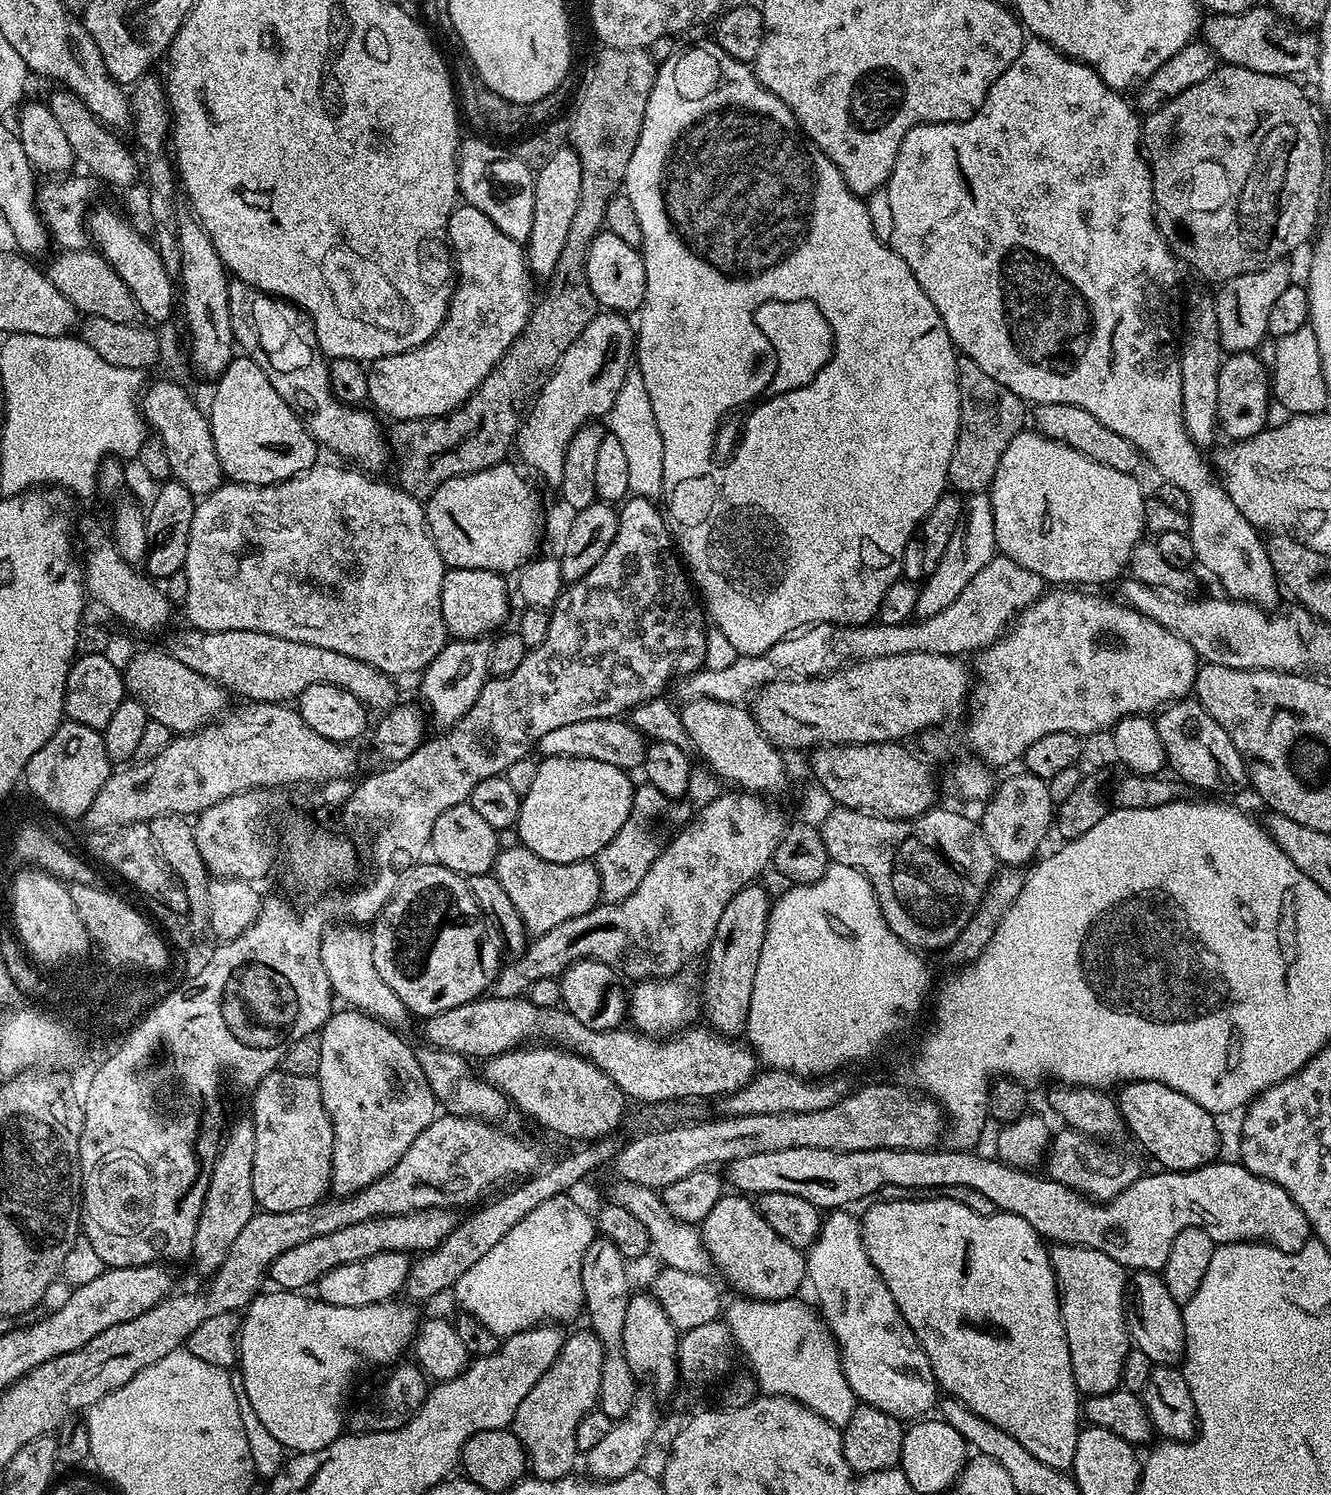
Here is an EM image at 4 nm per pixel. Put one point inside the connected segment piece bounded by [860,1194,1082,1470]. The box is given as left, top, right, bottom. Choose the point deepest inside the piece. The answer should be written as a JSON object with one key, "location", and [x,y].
{"location":[980,1293]}

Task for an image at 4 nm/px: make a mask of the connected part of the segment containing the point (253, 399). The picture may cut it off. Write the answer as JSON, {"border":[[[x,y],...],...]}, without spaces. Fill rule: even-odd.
{"border":[[[247,354],[233,355],[232,361],[226,366],[226,370],[220,373],[215,384],[216,393],[212,396],[212,412],[210,408],[212,433],[214,434],[214,446],[218,450],[218,460],[222,462],[222,470],[229,481],[238,484],[258,484],[261,486],[266,484],[281,484],[283,480],[289,480],[291,476],[300,476],[308,468],[312,467],[313,464],[317,463],[318,456],[316,456],[316,451],[318,451],[318,445],[316,440],[308,433],[308,428],[301,422],[294,409],[282,398],[282,394],[278,394],[278,390],[274,390],[274,386],[270,386],[270,378],[266,378],[262,366],[255,364],[251,356]]]}

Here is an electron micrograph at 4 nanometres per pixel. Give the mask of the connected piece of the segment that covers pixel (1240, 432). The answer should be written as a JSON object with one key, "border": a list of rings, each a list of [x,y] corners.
{"border":[[[1255,351],[1250,352],[1234,352],[1223,357],[1222,363],[1220,365],[1220,373],[1218,374],[1218,414],[1216,415],[1218,421],[1218,428],[1221,433],[1224,432],[1229,437],[1229,441],[1235,442],[1238,440],[1250,440],[1253,436],[1258,433],[1265,431],[1269,427],[1270,421],[1268,421],[1268,400],[1270,404],[1270,372],[1266,367],[1265,361],[1261,359]]]}

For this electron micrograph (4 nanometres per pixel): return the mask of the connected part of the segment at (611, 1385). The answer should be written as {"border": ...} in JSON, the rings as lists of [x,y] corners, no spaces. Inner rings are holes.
{"border":[[[597,1238],[590,1242],[586,1258],[582,1258],[582,1294],[584,1308],[591,1331],[596,1333],[604,1347],[602,1364],[602,1382],[598,1411],[606,1414],[613,1422],[623,1420],[638,1395],[638,1377],[630,1370],[630,1362],[624,1357],[622,1326],[626,1326],[626,1306],[633,1296],[633,1289],[628,1289],[628,1268],[626,1258],[614,1246],[614,1242]]]}

